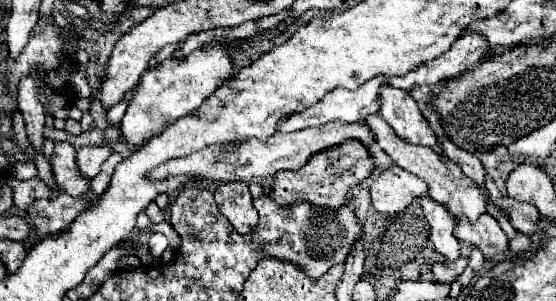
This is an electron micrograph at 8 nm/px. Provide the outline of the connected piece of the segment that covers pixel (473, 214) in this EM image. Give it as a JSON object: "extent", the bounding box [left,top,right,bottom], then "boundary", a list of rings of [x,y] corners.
{"extent":[366,114,486,224],"boundary":[[[372,114],[366,118],[370,130],[374,132],[374,138],[376,138],[376,144],[392,158],[392,162],[412,174],[416,174],[418,178],[422,178],[428,188],[430,188],[430,198],[448,206],[448,210],[452,210],[452,214],[456,218],[460,216],[466,216],[470,220],[471,224],[474,224],[477,219],[484,213],[486,210],[486,202],[483,191],[472,180],[468,180],[468,176],[464,176],[460,172],[460,168],[456,164],[452,164],[452,160],[448,160],[446,156],[440,158],[432,148],[426,148],[426,146],[414,146],[414,144],[408,144],[404,142],[402,138],[398,138],[394,134],[394,130],[378,116],[378,114]]]}

